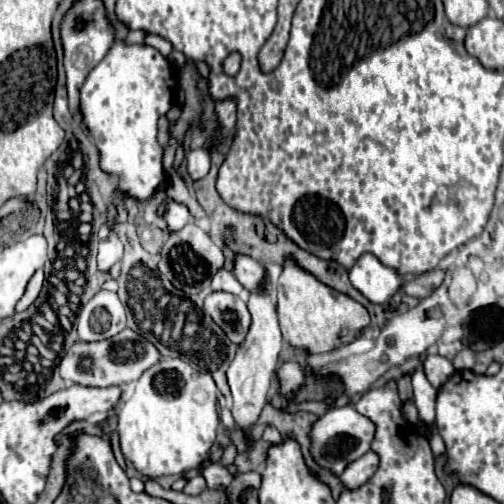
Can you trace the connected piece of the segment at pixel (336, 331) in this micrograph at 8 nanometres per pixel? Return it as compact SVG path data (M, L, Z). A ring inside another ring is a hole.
M286 261L276 291L278 291L278 321L282 337L290 345L306 353L324 353L340 349L352 343L370 323L370 315L360 303L346 297L344 293L330 289L328 285L322 285L316 277L310 277L310 273L302 273L302 269L294 265L294 261Z

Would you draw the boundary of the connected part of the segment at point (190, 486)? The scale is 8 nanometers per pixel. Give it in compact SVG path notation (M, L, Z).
M198 475L198 477L190 479L182 491L184 491L186 495L200 495L204 489L206 489L206 481L204 481L202 475Z

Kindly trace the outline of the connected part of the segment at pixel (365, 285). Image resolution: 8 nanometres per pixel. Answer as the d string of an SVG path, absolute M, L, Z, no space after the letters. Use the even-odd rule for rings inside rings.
M364 253L350 269L350 283L372 303L386 303L394 293L400 291L404 277L382 265L372 253Z

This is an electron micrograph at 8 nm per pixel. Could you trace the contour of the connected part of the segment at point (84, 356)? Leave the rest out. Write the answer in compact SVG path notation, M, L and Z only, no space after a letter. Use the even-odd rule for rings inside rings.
M124 329L114 337L114 343L110 339L96 343L76 341L70 347L70 351L64 353L58 367L64 381L90 385L90 387L110 387L110 385L124 385L128 381L136 381L146 369L156 365L160 359L162 355L150 341L146 341L142 335L134 333L132 329Z

